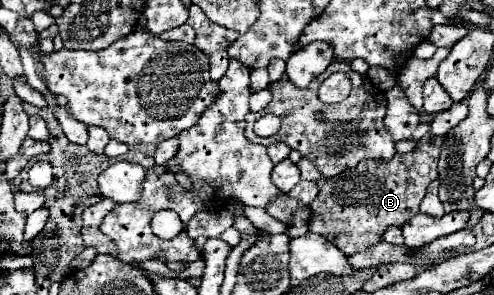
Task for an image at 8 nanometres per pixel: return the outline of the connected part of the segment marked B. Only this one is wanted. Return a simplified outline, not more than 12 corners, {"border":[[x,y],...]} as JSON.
{"border":[[444,137],[316,181],[308,229],[344,255],[420,211]]}

